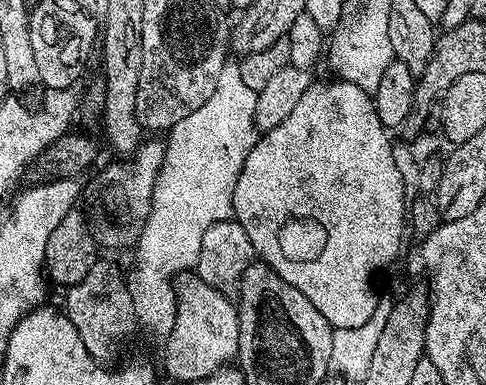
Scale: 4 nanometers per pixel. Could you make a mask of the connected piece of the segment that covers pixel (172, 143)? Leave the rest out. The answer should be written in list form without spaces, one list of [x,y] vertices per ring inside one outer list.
[[[229,61],[206,105],[194,109],[190,117],[178,121],[167,132],[165,157],[154,185],[152,208],[134,244],[136,260],[132,263],[132,275],[130,271],[127,276],[137,324],[148,330],[157,345],[167,343],[174,329],[176,275],[183,276],[195,268],[206,229],[218,221],[233,218],[234,185],[258,138],[254,121],[256,93],[242,81],[239,62]]]

